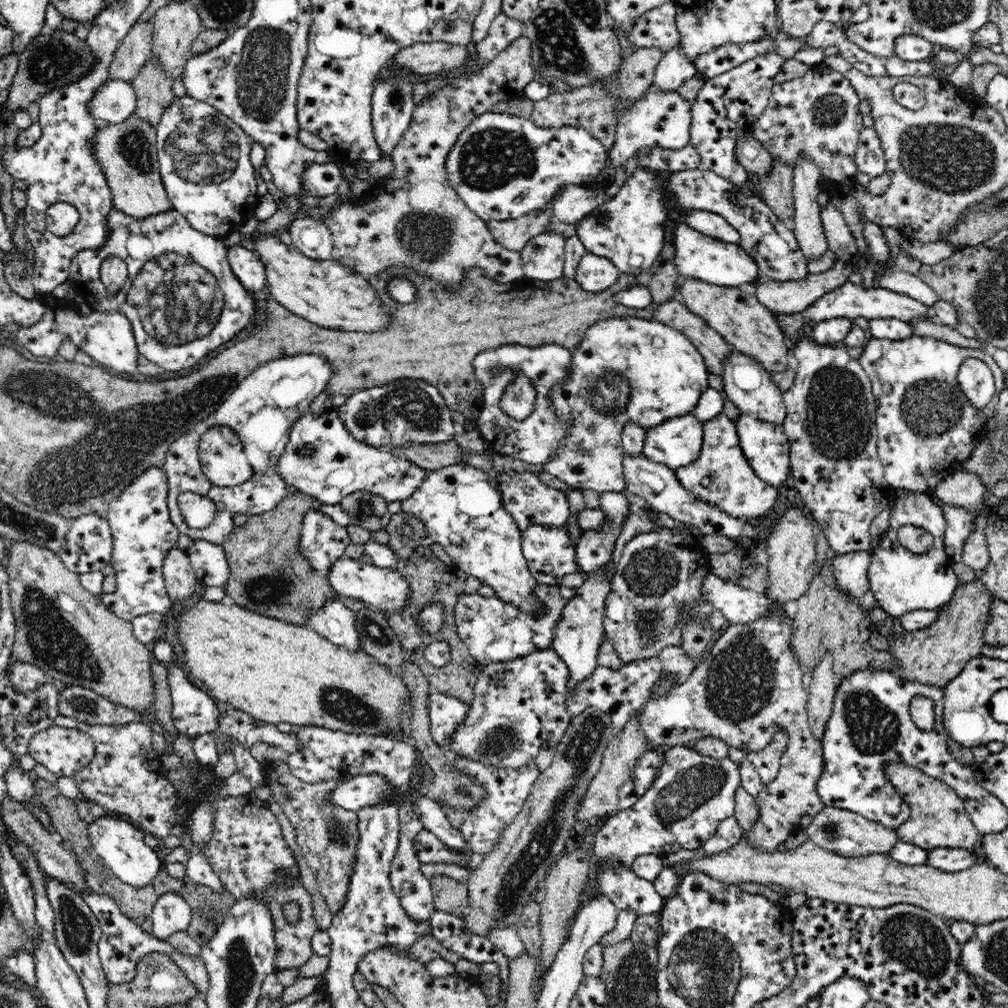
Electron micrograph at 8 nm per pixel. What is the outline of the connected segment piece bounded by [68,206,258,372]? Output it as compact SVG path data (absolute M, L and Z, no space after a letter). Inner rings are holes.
M114 206L109 214L109 226L112 232L101 249L81 250L74 255L69 266L68 282L76 295L88 302L94 311L121 312L129 318L141 357L148 358L166 370L182 371L200 364L200 360L204 360L214 350L222 350L226 342L236 342L256 328L254 320L258 308L255 300L234 274L227 259L228 248L223 244L222 238L194 230L176 209L139 221ZM108 257L122 259L129 272L120 293L114 295L100 280L101 264Z

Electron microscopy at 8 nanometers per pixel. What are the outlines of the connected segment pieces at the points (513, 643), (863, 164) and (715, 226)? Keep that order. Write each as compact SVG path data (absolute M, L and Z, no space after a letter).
M538 583L532 590L531 596L539 601L540 606L530 612L506 602L498 595L486 597L478 592L460 595L454 606L457 633L467 652L482 666L508 662L510 659L520 658L539 648L550 647L554 638L553 628L559 621L567 601L559 594L558 585Z
M863 127L854 158L858 171L872 177L886 172L885 155L874 127Z
M692 209L690 214L683 214L683 220L690 228L706 236L722 242L739 244L739 232L718 213Z

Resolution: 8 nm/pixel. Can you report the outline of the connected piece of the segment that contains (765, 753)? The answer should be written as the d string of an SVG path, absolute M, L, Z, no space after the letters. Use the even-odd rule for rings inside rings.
M778 732L776 739L760 753L746 753L745 756L756 766L757 774L766 786L771 784L778 775L780 753L787 745L787 733Z

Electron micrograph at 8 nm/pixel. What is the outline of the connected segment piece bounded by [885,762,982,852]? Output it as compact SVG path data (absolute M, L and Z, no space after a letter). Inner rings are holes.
M894 762L885 769L885 775L896 788L896 795L909 805L909 820L896 828L900 841L924 847L929 852L943 847L962 847L978 851L982 834L964 809L960 797L943 780L931 778L914 767Z

